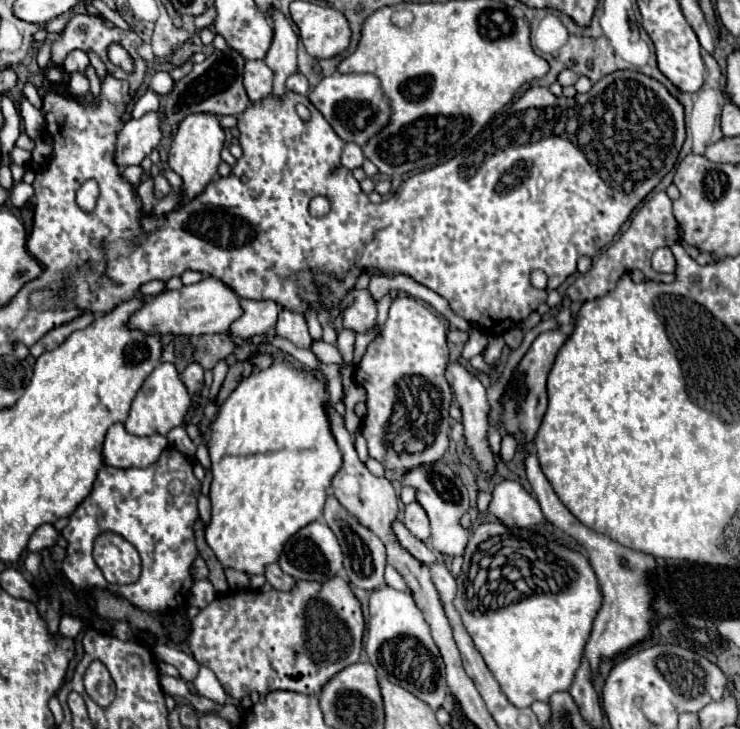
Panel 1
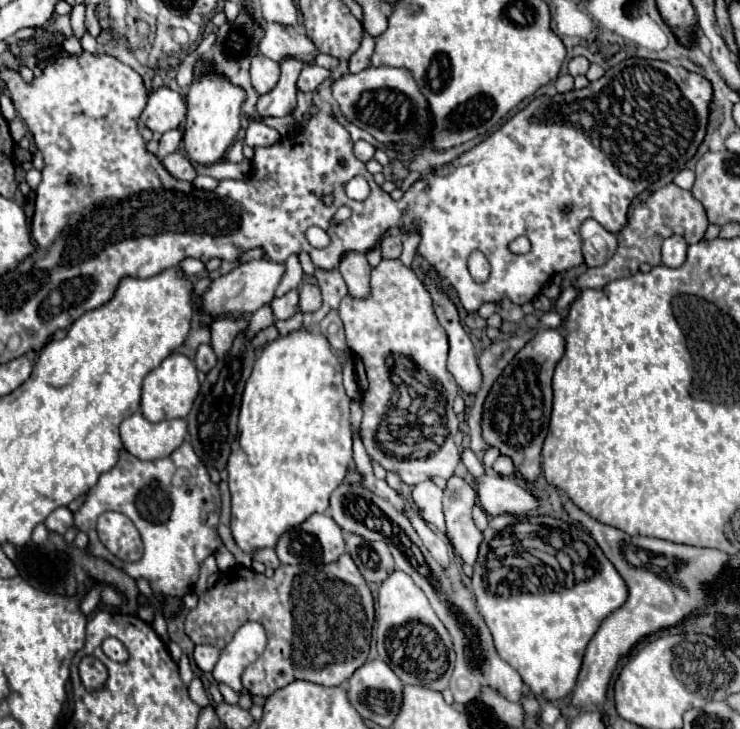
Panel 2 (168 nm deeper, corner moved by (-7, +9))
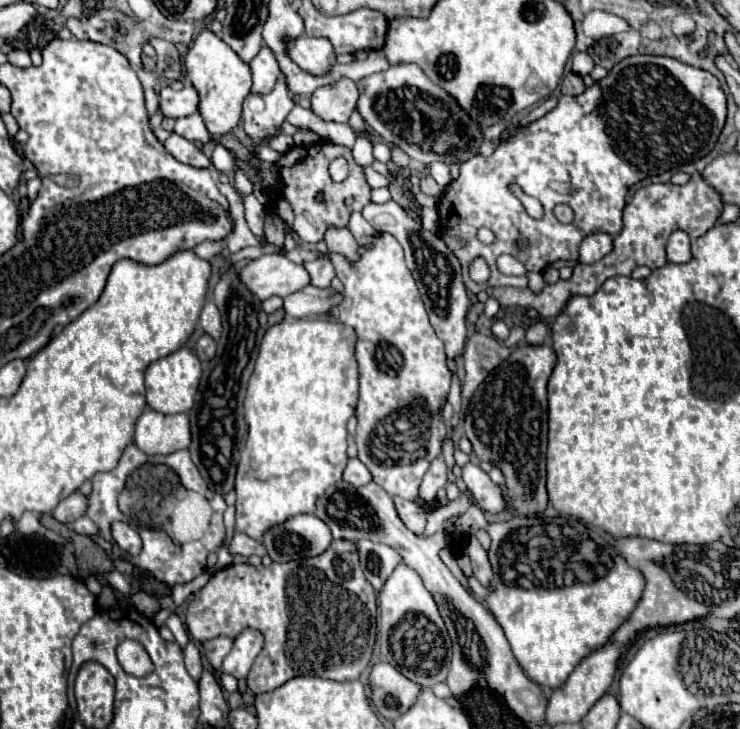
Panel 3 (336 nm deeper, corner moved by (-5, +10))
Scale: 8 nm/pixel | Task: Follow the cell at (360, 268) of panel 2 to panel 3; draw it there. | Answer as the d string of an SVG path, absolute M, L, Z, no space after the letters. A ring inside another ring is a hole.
M330 226L324 234L324 242L326 242L330 252L344 254L346 258L358 258L358 244L348 228Z

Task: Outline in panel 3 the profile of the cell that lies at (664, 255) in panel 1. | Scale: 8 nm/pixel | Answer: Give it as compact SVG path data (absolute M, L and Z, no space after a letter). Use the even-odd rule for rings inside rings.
M676 230L668 240L666 252L668 252L668 262L674 262L674 264L690 262L692 254L690 254L690 238L688 238L688 234L682 232L682 230Z

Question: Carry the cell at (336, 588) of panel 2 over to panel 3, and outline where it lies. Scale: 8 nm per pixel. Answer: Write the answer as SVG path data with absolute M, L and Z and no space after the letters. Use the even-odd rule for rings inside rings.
M332 540L332 544L328 546L326 552L322 552L320 556L316 558L304 558L304 560L292 560L292 562L286 562L286 564L278 564L278 562L272 562L270 566L250 566L250 564L232 564L224 570L220 570L218 574L214 574L208 584L204 588L200 588L190 606L188 606L188 614L186 614L186 626L188 626L188 632L192 636L194 642L206 642L210 638L216 638L216 636L230 636L230 638L236 638L242 630L246 628L252 628L252 630L258 630L262 632L264 636L264 648L262 652L258 654L258 658L254 660L252 664L252 670L248 674L248 688L254 692L254 694L264 694L264 692L270 692L278 686L282 686L284 682L288 682L290 678L294 676L320 676L320 678L330 678L330 680L356 680L364 668L368 666L370 662L370 656L372 656L372 650L374 650L374 638L376 638L376 594L374 594L374 588L370 586L370 582L366 582L364 574L362 574L362 568L360 568L360 562L358 562L358 550L356 550L356 544L350 542L350 540Z

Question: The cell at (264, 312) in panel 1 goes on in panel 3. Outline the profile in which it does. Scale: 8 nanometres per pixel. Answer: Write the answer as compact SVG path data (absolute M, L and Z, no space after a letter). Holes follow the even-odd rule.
M306 286L284 298L284 310L292 318L308 318L328 314L342 302L342 294L328 288Z

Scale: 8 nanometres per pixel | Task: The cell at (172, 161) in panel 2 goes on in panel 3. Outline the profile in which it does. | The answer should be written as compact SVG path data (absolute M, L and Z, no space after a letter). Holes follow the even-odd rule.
M172 134L164 142L164 146L174 158L178 158L184 164L190 164L190 166L196 166L196 168L208 168L210 166L210 158L194 142L190 142L190 140L186 140L178 134Z

